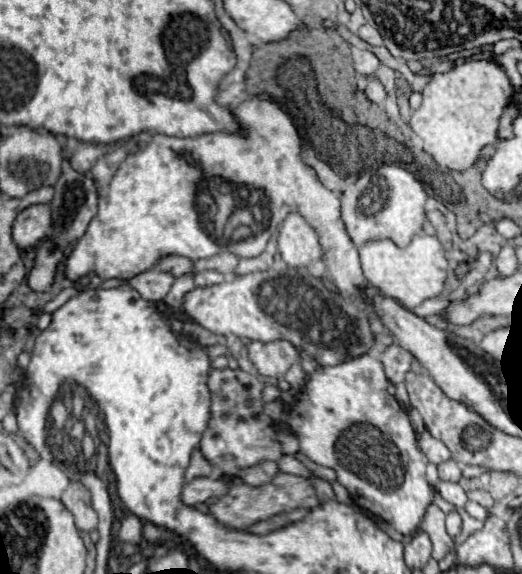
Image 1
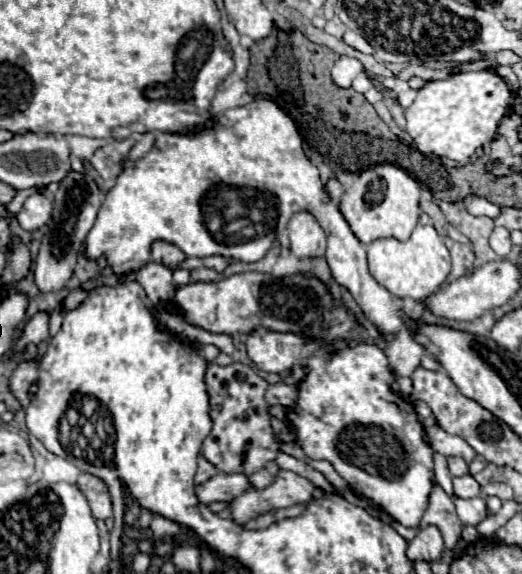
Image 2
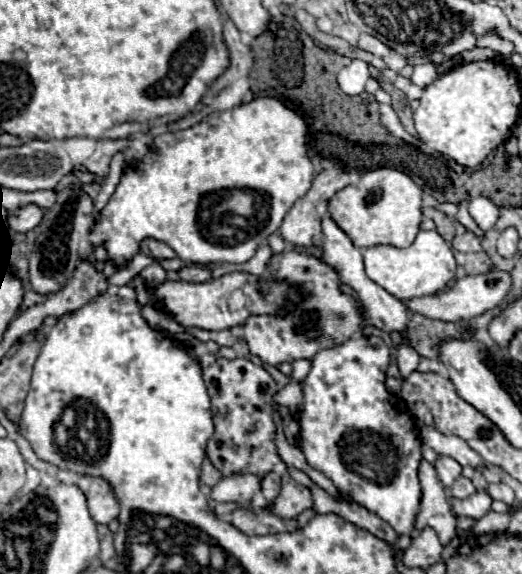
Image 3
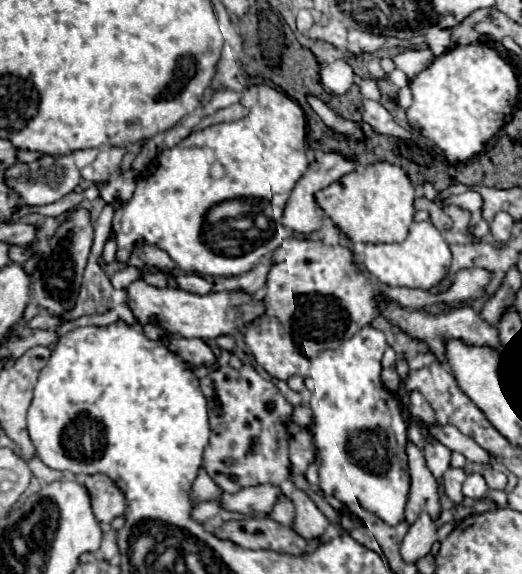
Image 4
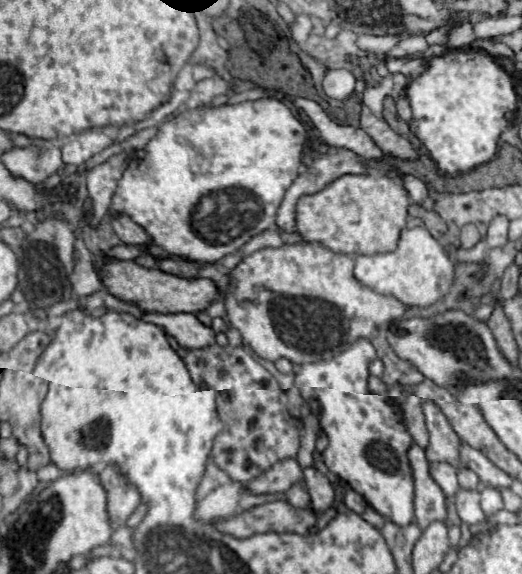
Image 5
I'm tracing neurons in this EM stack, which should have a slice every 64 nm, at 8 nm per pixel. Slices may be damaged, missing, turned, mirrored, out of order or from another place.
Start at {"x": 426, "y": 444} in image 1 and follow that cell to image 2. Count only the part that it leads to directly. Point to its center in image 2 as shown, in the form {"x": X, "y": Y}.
{"x": 450, "y": 445}

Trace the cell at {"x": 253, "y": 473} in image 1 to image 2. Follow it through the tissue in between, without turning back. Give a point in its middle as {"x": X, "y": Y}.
{"x": 261, "y": 478}

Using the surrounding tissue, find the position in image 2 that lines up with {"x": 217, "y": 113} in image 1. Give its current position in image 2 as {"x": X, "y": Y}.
{"x": 221, "y": 117}

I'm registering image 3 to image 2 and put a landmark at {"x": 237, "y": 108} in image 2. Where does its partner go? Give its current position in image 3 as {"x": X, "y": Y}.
{"x": 235, "y": 109}

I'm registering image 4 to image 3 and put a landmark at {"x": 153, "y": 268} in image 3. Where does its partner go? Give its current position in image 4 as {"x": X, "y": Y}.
{"x": 156, "y": 280}

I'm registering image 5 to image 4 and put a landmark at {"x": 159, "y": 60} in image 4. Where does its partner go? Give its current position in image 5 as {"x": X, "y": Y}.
{"x": 138, "y": 53}

